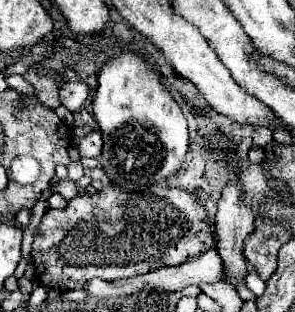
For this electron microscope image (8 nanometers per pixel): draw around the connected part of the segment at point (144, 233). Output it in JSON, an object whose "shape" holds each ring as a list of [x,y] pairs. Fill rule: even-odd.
{"shape":[[[152,186],[144,192],[124,192],[120,188],[102,188],[96,194],[84,194],[68,200],[66,210],[48,210],[34,234],[32,262],[36,280],[46,288],[78,290],[94,276],[102,280],[116,280],[146,274],[164,266],[178,266],[190,258],[204,254],[214,246],[212,224],[204,204],[182,188]]]}

